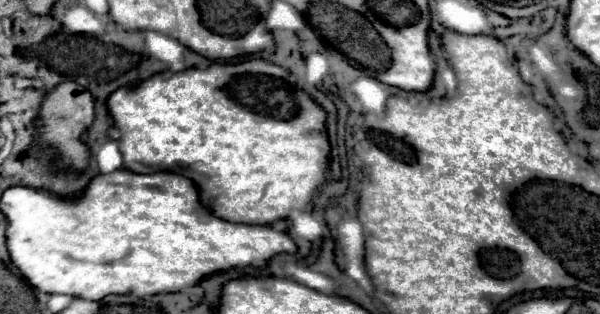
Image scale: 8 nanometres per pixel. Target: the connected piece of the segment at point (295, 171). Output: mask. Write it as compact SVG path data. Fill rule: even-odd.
M246 60L246 62L240 62L240 64L212 64L204 70L184 68L180 72L172 72L168 76L164 76L160 72L160 74L152 74L150 78L146 78L146 80L134 84L134 86L118 88L116 92L112 92L108 96L106 104L108 104L108 112L110 112L114 128L120 130L118 148L120 148L126 170L140 172L140 174L162 172L162 170L182 174L196 184L198 194L200 194L200 204L210 214L226 218L230 222L268 224L268 222L274 222L274 220L282 220L282 218L288 216L290 210L310 208L312 192L316 192L324 184L322 160L324 160L324 156L328 156L328 136L326 136L326 130L324 130L324 118L326 116L324 116L322 108L310 96L306 96L306 92L296 88L290 72L276 66L276 64L270 64L270 62L264 62L264 60Z

